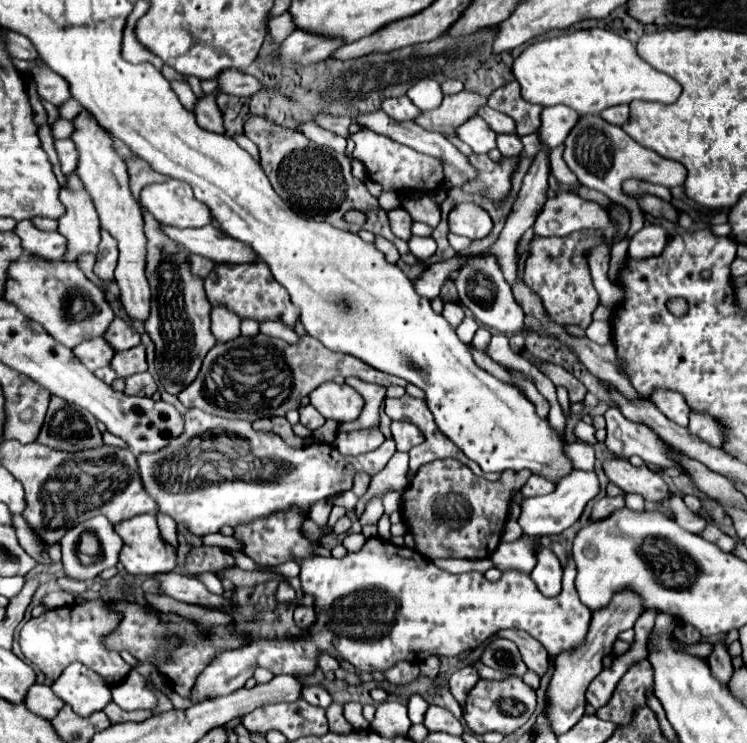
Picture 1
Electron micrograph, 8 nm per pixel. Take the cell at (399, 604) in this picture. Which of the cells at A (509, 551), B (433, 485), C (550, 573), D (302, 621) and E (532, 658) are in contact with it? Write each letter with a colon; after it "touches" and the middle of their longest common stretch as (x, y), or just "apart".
A: touches (516, 571)
B: touches (423, 555)
C: touches (542, 593)
D: touches (315, 618)
E: touches (530, 635)

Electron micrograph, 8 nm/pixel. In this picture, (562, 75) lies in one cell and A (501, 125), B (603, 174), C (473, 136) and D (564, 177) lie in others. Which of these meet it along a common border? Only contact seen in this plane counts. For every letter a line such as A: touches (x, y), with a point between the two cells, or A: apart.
A: apart
B: touches (590, 114)
C: apart
D: apart

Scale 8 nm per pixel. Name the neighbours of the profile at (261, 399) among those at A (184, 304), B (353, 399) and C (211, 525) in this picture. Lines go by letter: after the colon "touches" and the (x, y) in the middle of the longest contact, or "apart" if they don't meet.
A: touches (199, 369)
B: touches (319, 385)
C: touches (217, 415)

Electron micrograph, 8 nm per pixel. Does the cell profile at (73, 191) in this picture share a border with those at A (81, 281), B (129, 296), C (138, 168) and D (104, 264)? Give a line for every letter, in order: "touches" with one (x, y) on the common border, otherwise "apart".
A: touches (67, 261)
B: touches (90, 198)
C: apart
D: touches (99, 240)

